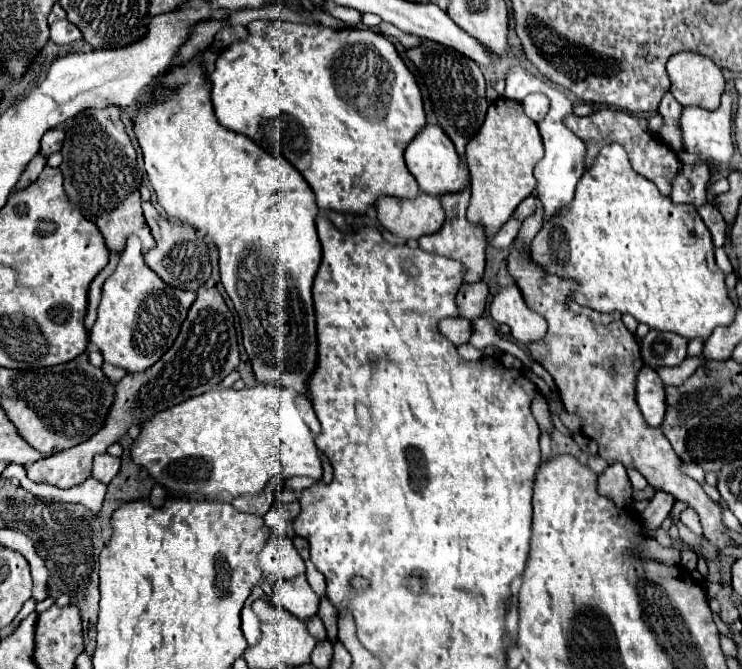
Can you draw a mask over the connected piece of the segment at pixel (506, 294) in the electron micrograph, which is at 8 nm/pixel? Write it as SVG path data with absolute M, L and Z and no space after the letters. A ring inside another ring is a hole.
M517 285L501 287L491 301L489 311L497 323L509 325L513 339L525 347L529 343L541 341L547 333L547 321L527 307Z

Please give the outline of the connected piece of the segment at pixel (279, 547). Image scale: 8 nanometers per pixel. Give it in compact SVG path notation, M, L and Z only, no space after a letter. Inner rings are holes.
M271 537L267 541L263 551L259 553L259 567L265 577L275 573L279 579L293 579L305 573L305 563L301 555L293 547L291 539L283 537L277 537L275 541Z

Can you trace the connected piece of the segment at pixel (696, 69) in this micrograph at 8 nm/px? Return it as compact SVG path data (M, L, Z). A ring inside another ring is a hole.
M677 53L667 61L671 95L683 107L701 107L713 111L725 91L721 69L703 55Z

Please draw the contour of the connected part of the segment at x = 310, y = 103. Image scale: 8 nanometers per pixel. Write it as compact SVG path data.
M251 21L249 25L249 37L243 41L237 41L229 45L215 61L215 71L209 75L211 81L211 101L217 119L223 127L243 133L251 137L261 149L267 153L285 157L309 183L317 197L319 209L339 211L339 213L355 213L365 215L369 207L377 203L379 197L399 197L399 199L415 199L419 195L419 185L415 177L405 167L403 151L407 145L417 137L417 131L421 131L427 125L425 109L423 109L423 97L421 89L413 77L413 73L407 69L405 61L399 57L395 45L375 31L361 31L361 29L329 29L323 25L305 25L305 23L279 23L279 21Z

